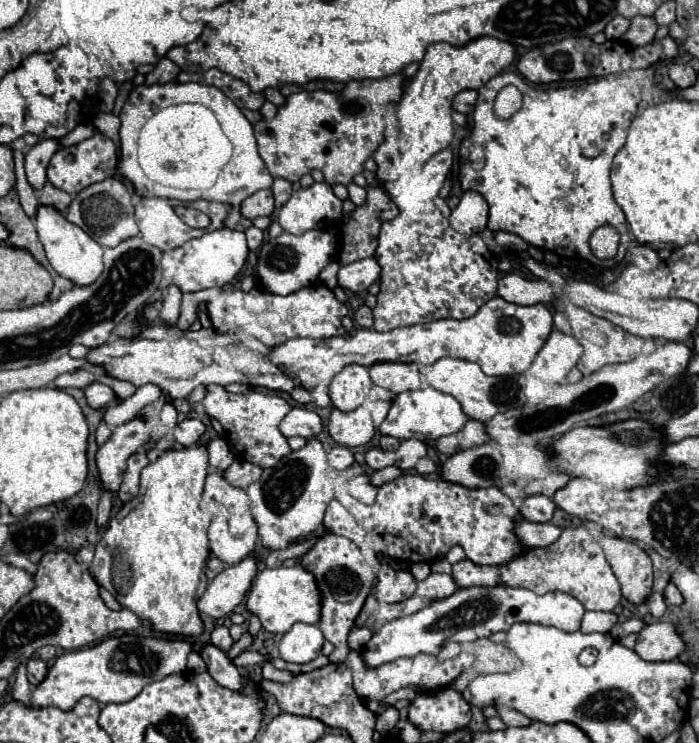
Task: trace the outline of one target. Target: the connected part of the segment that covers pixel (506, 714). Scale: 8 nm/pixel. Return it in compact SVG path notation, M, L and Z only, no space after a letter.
M496 707L496 711L498 711L498 717L500 717L508 727L512 727L512 725L528 725L528 721L530 721L526 715L522 715L520 711L510 709L510 707Z

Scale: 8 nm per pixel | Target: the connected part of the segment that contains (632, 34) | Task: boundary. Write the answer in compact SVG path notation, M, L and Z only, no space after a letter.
M638 15L630 21L630 29L626 31L624 35L624 41L632 47L640 47L640 45L648 45L652 43L654 39L654 33L656 33L658 25L654 21L654 17L644 17L644 15Z

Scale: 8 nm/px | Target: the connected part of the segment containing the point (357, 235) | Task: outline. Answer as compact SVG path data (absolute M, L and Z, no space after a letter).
M366 187L366 191L366 203L354 209L350 221L344 225L342 231L342 265L372 257L376 251L380 225L398 215L398 207L392 203L392 199L382 187Z

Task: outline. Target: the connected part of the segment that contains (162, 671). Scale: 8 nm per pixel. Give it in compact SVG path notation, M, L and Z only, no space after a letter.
M136 635L110 637L94 647L66 651L48 669L44 681L32 689L30 703L32 707L58 707L62 711L72 711L74 703L84 695L104 705L126 703L136 697L144 685L164 679L172 673L184 673L190 651L192 645L184 639L156 639Z

